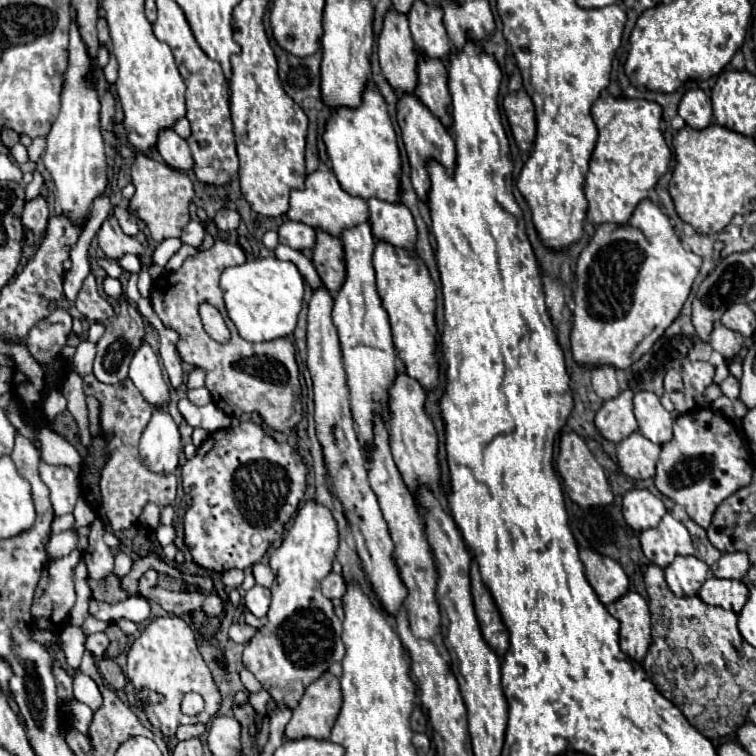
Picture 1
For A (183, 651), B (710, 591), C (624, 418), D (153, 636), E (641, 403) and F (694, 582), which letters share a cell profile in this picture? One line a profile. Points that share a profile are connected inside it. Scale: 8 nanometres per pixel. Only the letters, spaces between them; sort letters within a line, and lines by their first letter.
A D
B
C
E
F

